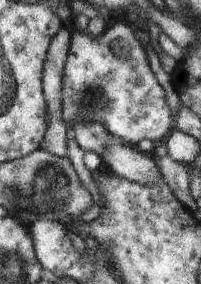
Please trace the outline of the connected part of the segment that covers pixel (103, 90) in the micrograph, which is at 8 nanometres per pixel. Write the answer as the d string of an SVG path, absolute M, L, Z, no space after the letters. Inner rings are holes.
M122 22L113 24L100 36L94 36L79 29L70 35L70 48L63 71L61 111L62 120L69 130L71 125L77 122L101 123L119 141L137 147L141 139L151 139L153 142L163 139L169 133L169 129L174 127L174 115L171 114L171 109L167 104L168 101L165 100L165 91L157 82L155 74L149 66L147 54L145 54L141 42L133 36L130 28ZM117 39L126 40L129 46L128 53L120 57L115 56L109 46Z

